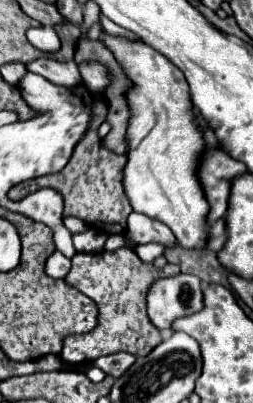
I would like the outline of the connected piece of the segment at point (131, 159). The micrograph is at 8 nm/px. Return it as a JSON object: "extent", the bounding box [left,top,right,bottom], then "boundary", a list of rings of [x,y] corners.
{"extent":[99,30,209,250],"boundary":[[[101,30],[99,40],[113,52],[117,64],[123,68],[127,78],[131,80],[129,90],[125,92],[125,100],[131,112],[129,126],[127,126],[127,164],[123,168],[123,188],[135,212],[141,212],[149,218],[155,218],[171,228],[179,246],[185,250],[201,250],[207,246],[209,240],[209,204],[203,196],[203,188],[199,184],[199,176],[195,176],[195,168],[199,168],[199,156],[207,152],[207,144],[203,138],[203,128],[197,122],[197,110],[191,104],[189,84],[181,70],[173,66],[163,54],[147,46],[145,42],[135,42],[125,36],[111,36]]]}

